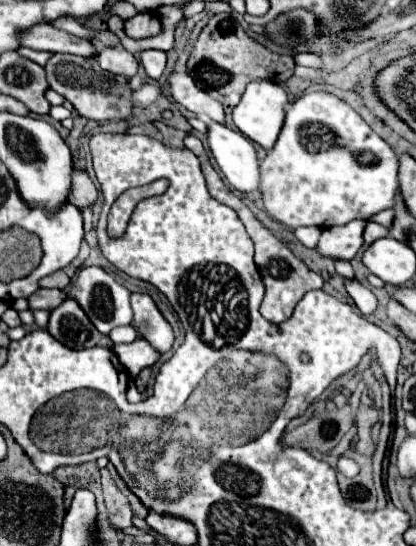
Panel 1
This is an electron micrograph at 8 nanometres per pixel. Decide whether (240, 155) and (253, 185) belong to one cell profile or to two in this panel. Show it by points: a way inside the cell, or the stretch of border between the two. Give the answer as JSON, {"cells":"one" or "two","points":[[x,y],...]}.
{"cells":"one","points":[[245,169]]}

